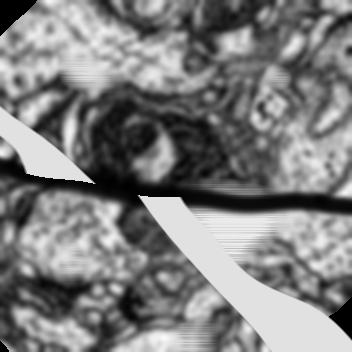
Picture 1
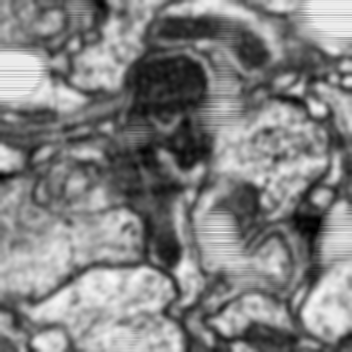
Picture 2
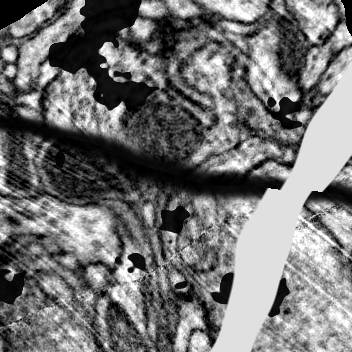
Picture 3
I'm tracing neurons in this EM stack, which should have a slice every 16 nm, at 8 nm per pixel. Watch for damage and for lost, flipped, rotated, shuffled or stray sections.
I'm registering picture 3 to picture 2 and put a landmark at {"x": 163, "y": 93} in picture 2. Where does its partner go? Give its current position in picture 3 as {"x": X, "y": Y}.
{"x": 84, "y": 168}

